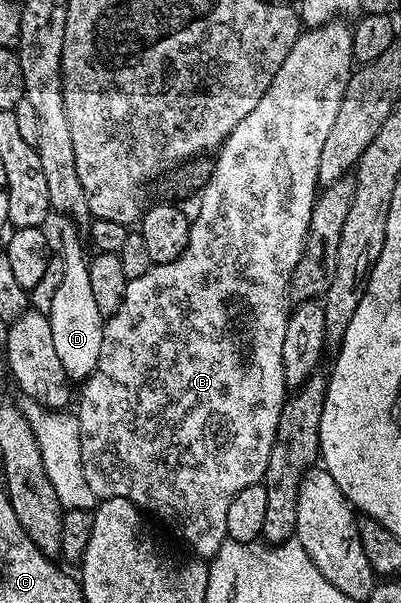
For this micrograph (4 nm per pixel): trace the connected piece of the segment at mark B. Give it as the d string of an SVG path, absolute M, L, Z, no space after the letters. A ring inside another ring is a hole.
M332 21L326 23L324 27L312 27L300 34L299 40L293 45L293 49L289 49L285 61L281 61L281 69L277 69L277 73L273 77L269 89L265 89L265 97L261 97L261 101L257 101L253 113L249 113L249 117L245 117L245 121L241 121L241 125L237 125L237 129L233 129L233 133L229 133L229 137L223 142L222 147L219 148L217 154L214 156L214 159L216 158L215 172L212 173L211 180L204 185L203 191L201 190L201 194L199 195L201 209L199 210L199 216L191 220L189 245L185 249L185 253L181 253L181 257L177 257L177 261L173 261L172 263L157 263L152 265L149 273L145 273L145 277L127 280L127 288L125 289L125 297L121 301L121 309L117 309L117 313L106 316L103 325L103 336L101 337L101 357L97 357L97 369L82 384L83 396L79 399L79 411L77 410L79 436L81 437L81 469L85 469L85 481L89 481L89 489L93 489L96 500L108 499L109 497L125 497L129 501L133 501L139 506L140 511L150 513L152 516L155 514L157 518L164 519L169 526L176 527L179 530L180 537L195 550L192 552L204 561L214 559L218 550L221 549L222 543L228 540L227 530L225 529L225 516L229 514L229 504L233 501L233 497L237 497L237 493L241 493L241 489L260 482L265 473L265 465L269 465L269 453L273 449L273 437L277 433L277 421L281 421L281 409L289 394L285 369L283 368L283 358L281 357L281 348L285 346L285 325L287 324L288 314L293 306L292 300L289 298L291 278L303 256L303 246L307 240L309 221L311 220L313 205L317 198L321 148L325 145L325 137L329 137L329 129L333 129L333 121L337 121L337 113L341 109L341 101L345 97L345 89L349 85L353 74L351 63L353 64L354 59L355 37L352 28L347 28L343 24L343 21Z

